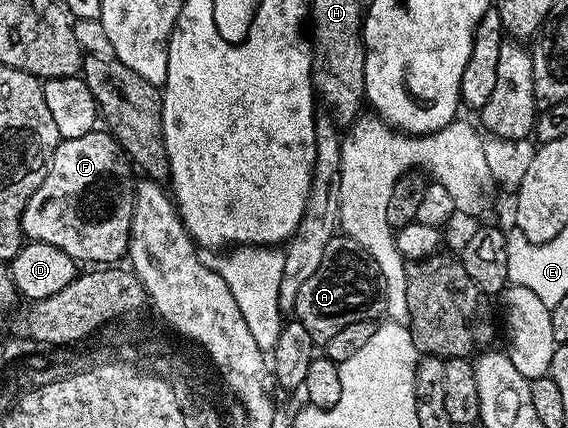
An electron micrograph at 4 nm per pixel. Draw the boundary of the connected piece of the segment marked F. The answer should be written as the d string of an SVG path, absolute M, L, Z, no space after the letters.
M106 131L81 135L81 139L60 140L57 151L53 151L53 159L41 187L37 187L37 191L33 191L33 199L25 203L24 238L61 247L61 251L65 251L65 255L69 255L77 263L95 261L91 263L107 267L122 262L127 256L135 202L135 185L131 181L131 173L133 174L132 166L123 150Z

